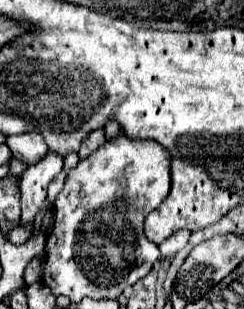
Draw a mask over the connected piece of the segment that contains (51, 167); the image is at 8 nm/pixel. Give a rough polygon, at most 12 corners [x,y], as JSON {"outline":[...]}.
{"outline":[[48,152],[20,180],[22,218],[26,226],[46,204],[50,182],[62,172],[64,160]]}

